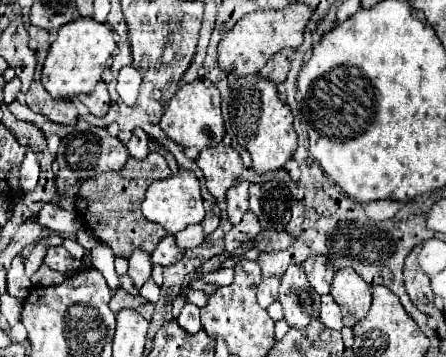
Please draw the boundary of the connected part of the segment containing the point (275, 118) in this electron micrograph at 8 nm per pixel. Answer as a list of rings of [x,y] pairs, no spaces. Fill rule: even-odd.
[[[248,74],[242,78],[236,78],[236,82],[230,88],[230,122],[232,132],[242,144],[250,156],[252,166],[258,174],[278,170],[286,164],[288,158],[292,158],[296,150],[296,132],[292,128],[292,112],[286,102],[280,100],[276,84],[260,74]]]

